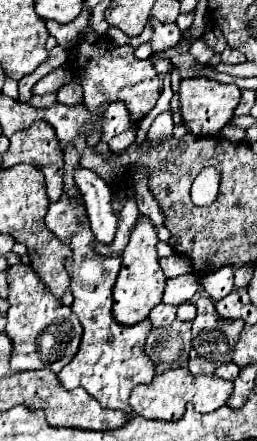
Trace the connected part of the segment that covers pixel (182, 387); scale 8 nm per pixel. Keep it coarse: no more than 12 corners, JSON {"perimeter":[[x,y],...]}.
{"perimeter":[[170,369],[138,385],[130,405],[144,419],[176,421],[226,405],[232,381]]}

